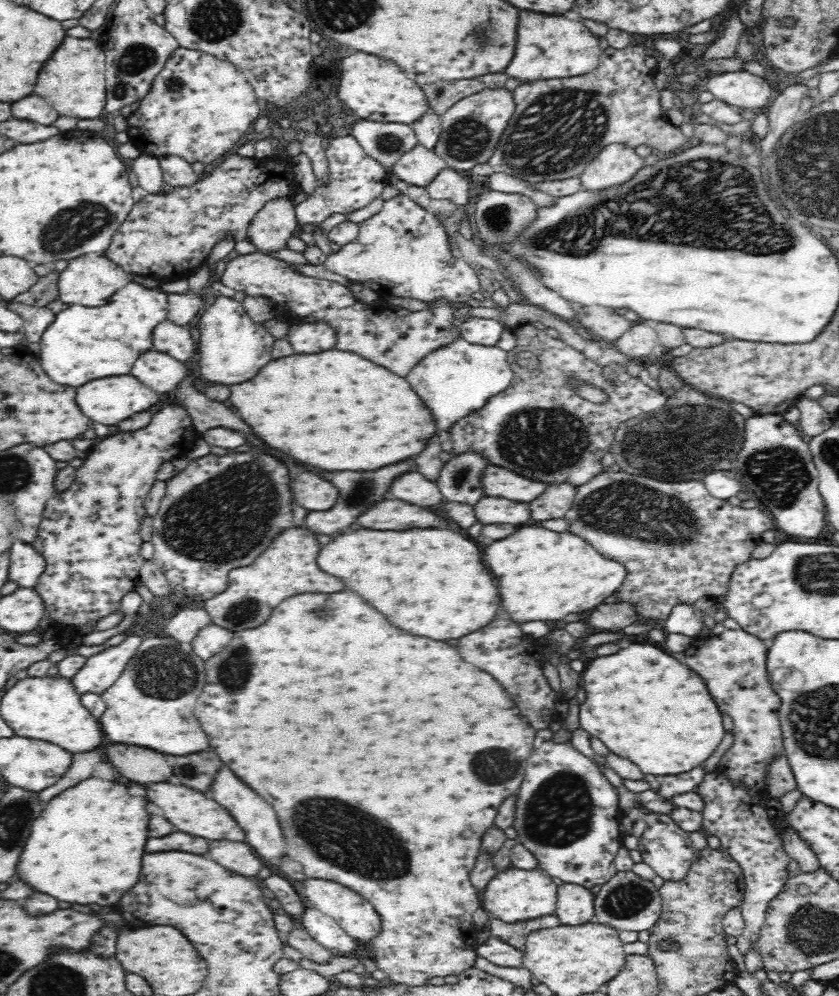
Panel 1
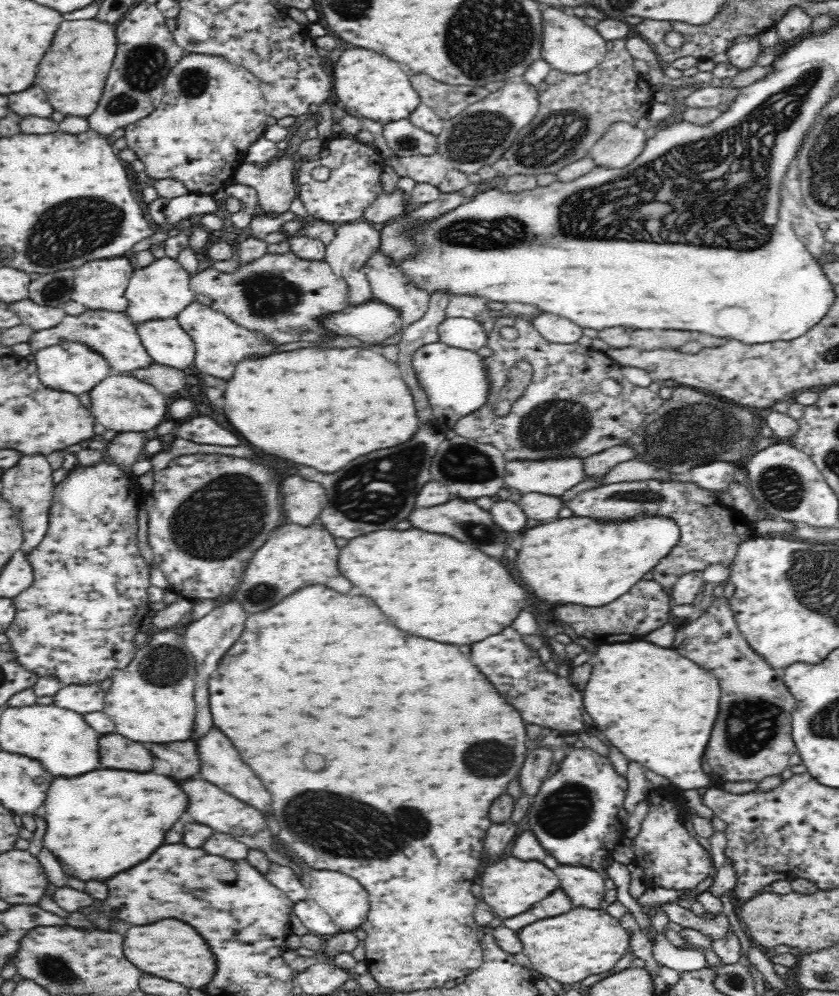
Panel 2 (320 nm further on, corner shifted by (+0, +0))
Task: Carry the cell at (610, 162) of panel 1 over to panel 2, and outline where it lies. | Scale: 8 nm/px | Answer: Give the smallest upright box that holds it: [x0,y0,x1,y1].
[589,120,646,168]

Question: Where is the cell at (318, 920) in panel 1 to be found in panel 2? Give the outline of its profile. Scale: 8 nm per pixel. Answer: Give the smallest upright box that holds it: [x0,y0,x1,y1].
[292,900,340,939]

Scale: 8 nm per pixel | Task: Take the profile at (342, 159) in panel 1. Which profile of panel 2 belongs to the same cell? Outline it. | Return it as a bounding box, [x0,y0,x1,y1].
[297,137,386,225]

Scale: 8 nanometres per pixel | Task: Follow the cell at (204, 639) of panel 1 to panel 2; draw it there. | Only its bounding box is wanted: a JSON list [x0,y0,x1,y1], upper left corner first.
[184,602,248,740]

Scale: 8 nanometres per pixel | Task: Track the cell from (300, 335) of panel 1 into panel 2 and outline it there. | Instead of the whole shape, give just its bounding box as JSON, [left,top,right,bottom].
[325,219,381,305]

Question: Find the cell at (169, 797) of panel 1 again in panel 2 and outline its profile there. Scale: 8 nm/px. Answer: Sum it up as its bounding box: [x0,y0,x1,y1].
[182,780,272,850]

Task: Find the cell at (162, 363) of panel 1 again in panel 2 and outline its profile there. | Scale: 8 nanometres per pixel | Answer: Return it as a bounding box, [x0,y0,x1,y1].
[29,308,153,374]

